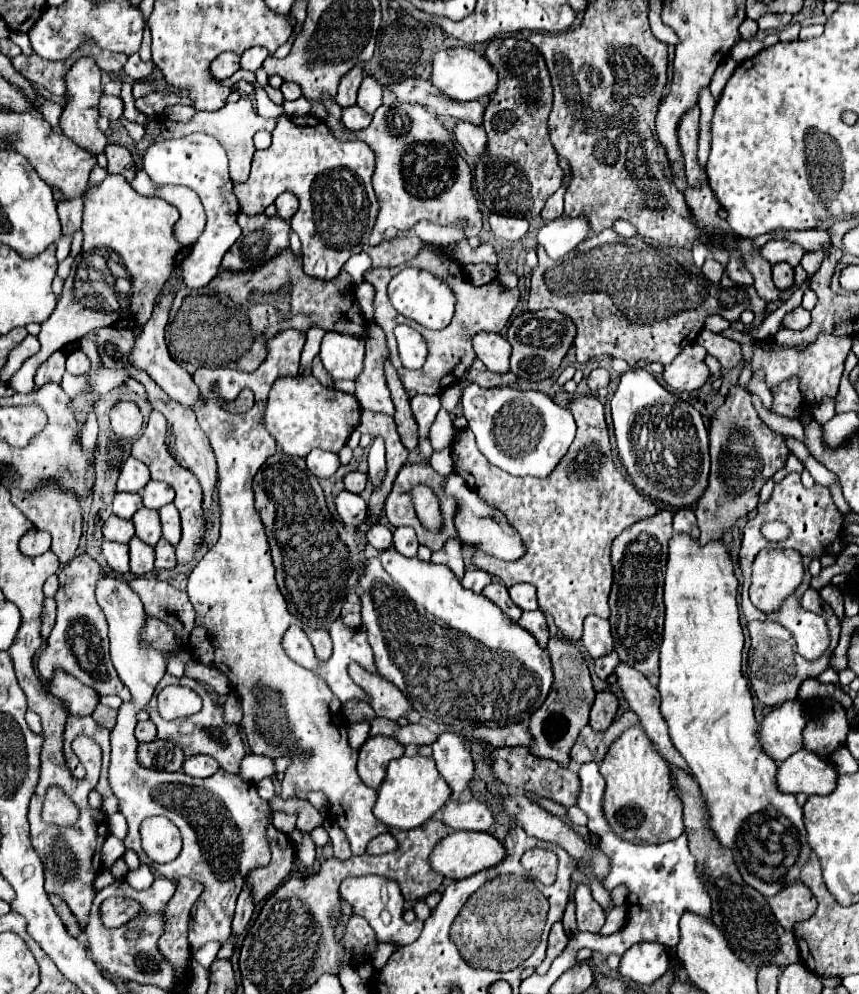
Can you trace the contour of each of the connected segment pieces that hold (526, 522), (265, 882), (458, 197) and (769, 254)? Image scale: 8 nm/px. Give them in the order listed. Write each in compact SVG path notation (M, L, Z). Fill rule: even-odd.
M581 396L569 404L569 412L575 416L577 436L565 458L561 458L547 478L515 478L489 464L479 454L469 428L457 432L451 444L451 456L453 472L459 474L479 498L497 506L525 542L525 554L517 562L501 562L473 546L475 568L497 576L501 582L521 580L533 584L541 612L551 614L561 634L577 644L581 640L583 620L589 614L609 618L607 598L613 582L609 548L613 538L629 524L651 516L657 506L645 502L633 482L615 466L603 404L595 396Z
M269 826L269 844L271 844L269 866L257 868L257 870L249 872L249 876L247 876L247 884L253 888L253 894L255 894L255 904L259 904L269 894L273 894L277 890L277 886L283 884L283 880L287 878L287 874L291 872L291 866L293 866L295 848L287 834Z
M381 104L373 114L373 122L365 130L347 130L335 116L325 120L329 132L337 140L363 140L375 152L373 190L379 202L379 214L375 220L369 246L379 246L385 238L397 232L409 232L419 220L429 222L459 222L459 218L471 220L475 226L465 228L465 236L477 236L481 230L481 212L471 188L471 170L459 156L449 130L445 130L435 116L431 116L419 104ZM409 130L421 130L421 142L409 138Z
M769 240L761 250L759 254L769 260L771 264L777 264L777 262L787 262L791 266L797 266L801 256L805 254L805 250L799 246L799 244L793 244L793 242L787 242L787 240Z

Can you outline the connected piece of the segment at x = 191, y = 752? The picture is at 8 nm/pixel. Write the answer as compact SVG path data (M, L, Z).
M166 673L157 684L151 702L149 702L149 706L147 706L147 710L151 712L151 720L155 722L157 732L159 732L157 738L165 738L165 740L171 740L173 744L181 746L187 758L189 758L189 756L195 756L195 754L209 754L209 756L213 756L213 758L219 762L219 766L221 766L223 770L237 774L237 772L239 772L239 764L241 764L241 760L243 760L243 756L245 756L245 752L247 752L247 750L245 750L245 744L243 744L243 740L241 740L241 732L239 732L237 726L229 726L229 724L223 722L223 718L221 718L223 708L217 706L209 696L207 696L207 706L205 706L197 716L181 718L181 720L177 720L177 722L163 722L163 718L161 718L161 714L159 714L157 708L157 696L165 686L169 686L167 684L177 685L171 684L171 682L175 681L178 681L178 679Z

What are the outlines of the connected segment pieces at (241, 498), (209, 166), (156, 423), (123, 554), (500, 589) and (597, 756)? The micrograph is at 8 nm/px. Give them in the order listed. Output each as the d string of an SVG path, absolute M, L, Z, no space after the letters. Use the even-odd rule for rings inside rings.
M285 330L277 334L273 340L269 340L269 354L265 362L251 374L243 374L239 370L231 368L199 368L193 374L195 384L201 390L201 396L205 400L205 406L197 410L197 422L201 430L207 434L213 452L217 456L217 470L219 470L219 484L217 484L217 498L219 498L219 510L221 510L221 538L219 542L201 558L201 562L195 566L195 570L189 576L187 582L187 594L195 608L195 628L189 638L189 652L195 662L203 666L213 666L221 670L227 678L231 688L239 694L241 706L243 706L243 722L241 732L247 738L249 750L253 754L261 756L287 756L291 764L285 770L285 778L281 782L281 798L289 800L295 796L295 792L323 792L327 796L329 808L327 816L347 834L347 840L351 844L353 854L365 854L367 844L379 836L389 832L389 826L383 822L377 822L373 816L373 802L377 800L377 790L365 786L357 774L357 752L347 742L347 718L341 712L341 702L337 696L331 694L331 690L325 686L321 678L317 678L313 672L305 670L303 666L295 664L287 658L287 654L281 648L281 636L291 624L299 624L299 618L295 618L287 610L287 602L283 594L277 588L275 582L275 568L271 562L271 552L267 544L267 536L263 532L261 518L253 506L253 490L251 482L257 470L263 466L267 456L275 454L275 440L265 432L263 424L263 410L267 402L267 394L271 384L277 378L283 376L297 376L299 370L299 356L301 348L305 344L305 334L297 330ZM249 388L255 394L255 406L245 414L231 414L223 406L219 406L219 398L225 402L233 402L237 394ZM209 646L213 646L215 658L209 662ZM305 750L309 750L309 758L299 758Z
M149 116L145 120L145 132L151 136L151 144L143 154L143 170L151 176L155 184L185 184L195 190L201 198L201 204L207 214L207 226L195 246L191 246L189 254L181 262L183 284L187 288L203 288L221 268L221 260L225 252L235 244L241 236L241 230L235 222L239 214L239 204L233 194L233 182L227 170L227 154L223 146L207 134L191 134L179 140L161 138L161 128L157 126L157 116Z
M151 412L149 416L149 422L141 434L141 438L137 438L133 442L133 448L131 448L131 456L141 460L149 472L151 472L151 478L153 480L163 480L167 482L169 486L173 486L175 490L175 500L173 504L177 506L179 514L181 514L181 524L183 524L183 536L181 536L181 542L177 544L175 552L177 552L177 562L183 564L187 560L193 558L193 554L197 552L197 548L201 546L201 532L203 532L203 510L201 510L201 486L197 482L197 478L185 470L183 466L179 466L175 462L175 458L169 454L167 446L165 446L165 432L167 432L167 422L165 422L165 416L161 416L159 412Z
M103 540L101 542L101 554L105 562L115 570L115 572L129 572L129 548L127 544L117 544Z
M493 582L493 584L489 584L489 586L483 590L483 596L487 596L493 604L497 604L497 606L503 610L503 614L507 614L511 620L517 622L517 620L521 618L523 610L511 600L507 588L505 588L501 582Z
M631 710L623 712L605 732L593 732L591 726L585 726L575 746L571 748L571 760L581 762L581 764L583 762L601 762L605 754L609 752L609 746L619 738L619 734L633 726L641 726L641 722L637 714L633 714Z

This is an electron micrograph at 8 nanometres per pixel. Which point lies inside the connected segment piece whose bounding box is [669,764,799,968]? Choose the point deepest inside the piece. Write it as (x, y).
(742, 914)

